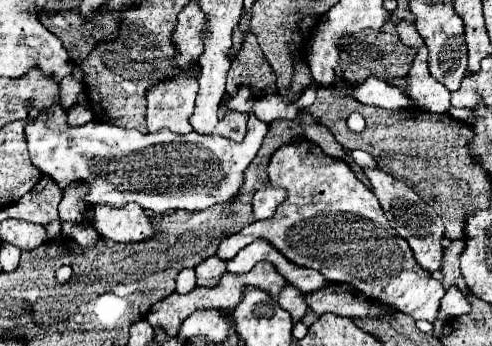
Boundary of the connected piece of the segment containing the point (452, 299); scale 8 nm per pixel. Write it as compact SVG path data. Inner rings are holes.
M449 289L439 305L441 305L439 307L439 317L445 319L445 321L453 319L453 317L459 317L463 313L469 313L469 301L463 293L455 293L455 289Z

